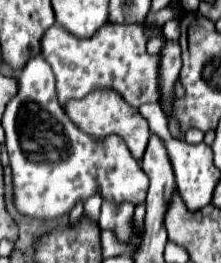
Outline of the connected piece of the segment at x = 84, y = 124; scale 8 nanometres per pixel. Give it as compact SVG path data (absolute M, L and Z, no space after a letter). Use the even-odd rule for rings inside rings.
M98 89L96 93L80 99L80 101L68 101L68 105L64 107L68 117L76 123L76 127L90 135L92 139L104 139L108 135L120 135L124 139L124 143L128 145L130 153L140 161L144 151L146 151L146 145L148 145L148 139L150 139L150 129L148 129L148 123L144 121L144 117L140 117L138 109L132 109L132 105L128 105L118 93L112 93L112 91L102 91Z

